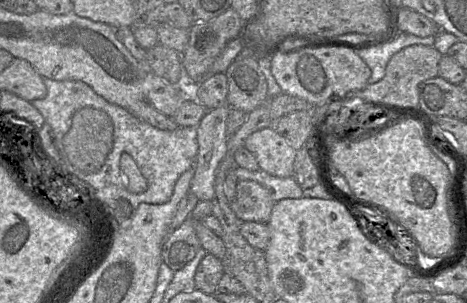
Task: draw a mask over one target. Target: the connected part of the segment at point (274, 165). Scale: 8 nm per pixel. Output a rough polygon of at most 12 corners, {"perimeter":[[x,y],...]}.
{"perimeter":[[274,127],[244,146],[261,170],[294,177],[297,151]]}

